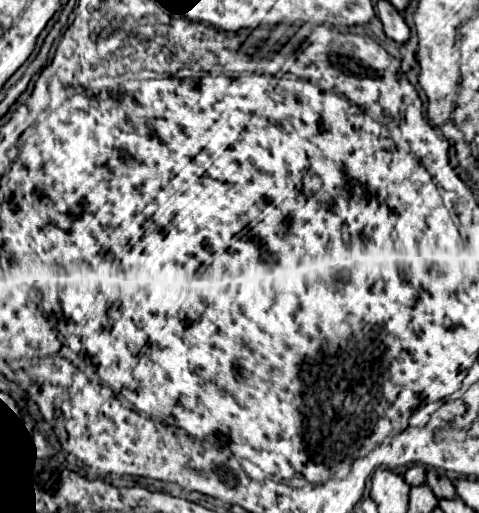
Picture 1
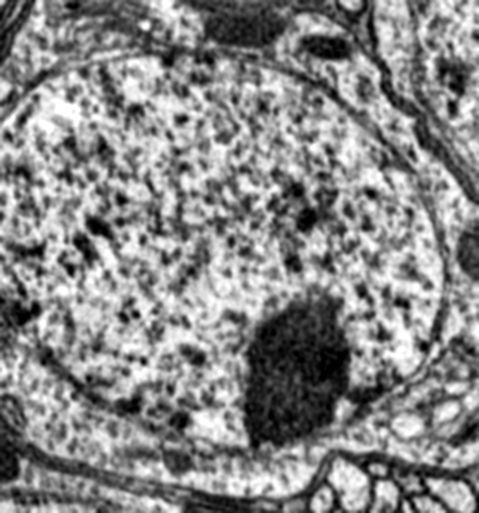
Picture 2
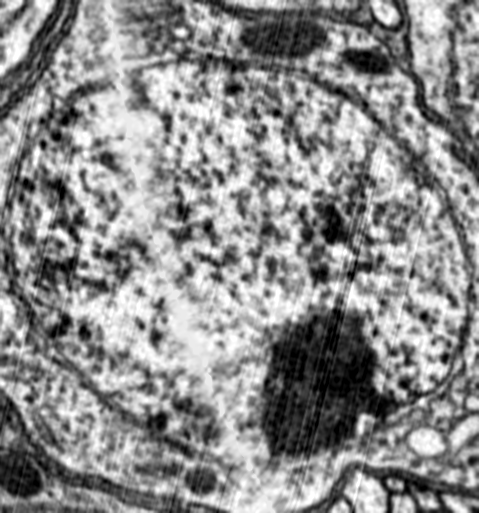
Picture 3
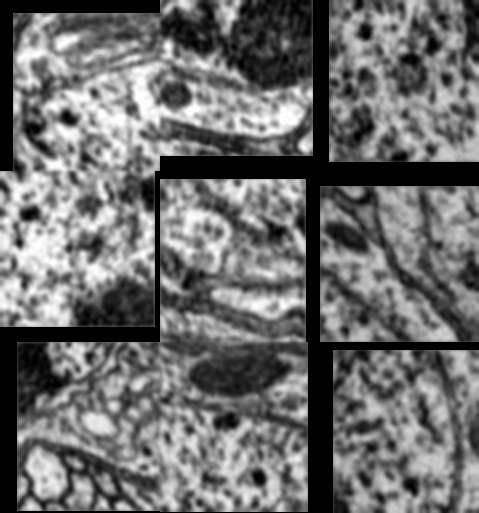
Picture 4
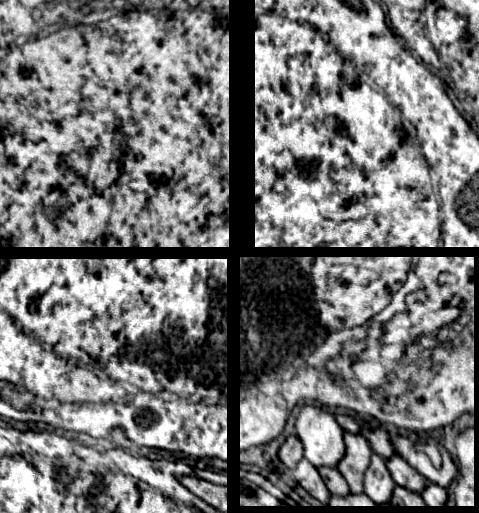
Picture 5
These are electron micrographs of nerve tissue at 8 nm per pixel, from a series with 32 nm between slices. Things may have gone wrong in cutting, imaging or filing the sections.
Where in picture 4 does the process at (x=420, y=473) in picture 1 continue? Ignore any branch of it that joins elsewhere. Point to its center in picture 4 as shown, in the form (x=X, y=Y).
(x=74, y=462)

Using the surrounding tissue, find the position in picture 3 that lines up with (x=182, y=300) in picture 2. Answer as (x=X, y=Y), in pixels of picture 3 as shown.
(x=205, y=309)

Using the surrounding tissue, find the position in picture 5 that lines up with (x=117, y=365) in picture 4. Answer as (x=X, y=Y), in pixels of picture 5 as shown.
(x=405, y=309)

